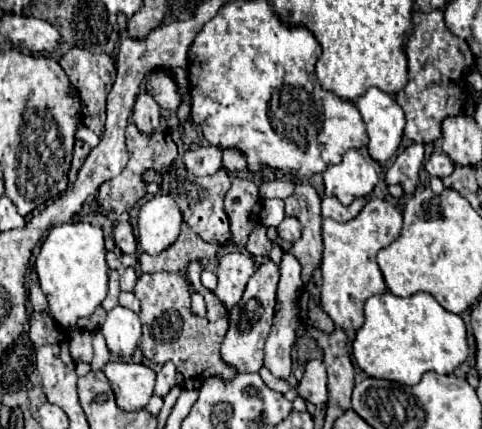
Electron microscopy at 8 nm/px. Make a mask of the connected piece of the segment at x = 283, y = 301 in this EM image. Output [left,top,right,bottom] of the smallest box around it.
[265,254,303,380]

